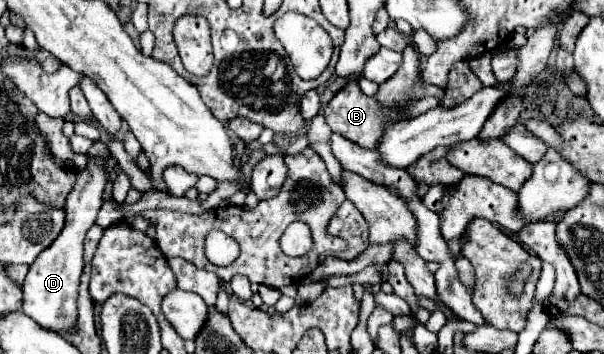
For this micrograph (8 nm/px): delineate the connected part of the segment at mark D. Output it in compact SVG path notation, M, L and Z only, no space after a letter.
M102 158L96 162L88 162L84 172L78 172L78 182L76 188L70 192L66 198L66 222L58 238L42 252L34 264L30 266L26 278L24 278L24 314L32 316L38 324L44 328L56 330L56 332L76 332L76 318L78 318L78 308L76 308L76 298L78 298L78 286L80 286L80 274L82 274L82 242L86 230L96 222L98 210L102 206L102 194L106 186L106 174L104 174L104 164Z

